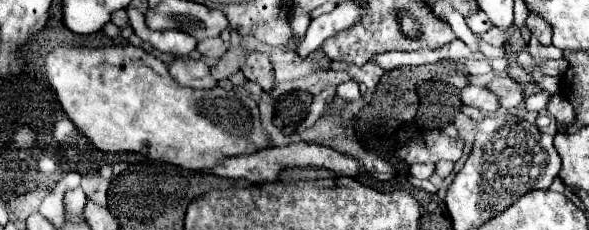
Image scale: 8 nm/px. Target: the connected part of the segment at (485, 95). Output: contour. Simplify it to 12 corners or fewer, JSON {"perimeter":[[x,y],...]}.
{"perimeter":[[465,86],[461,102],[487,112],[501,108],[497,96],[483,86]]}

